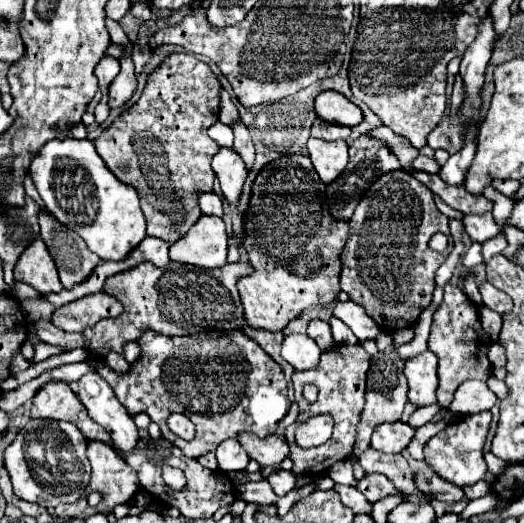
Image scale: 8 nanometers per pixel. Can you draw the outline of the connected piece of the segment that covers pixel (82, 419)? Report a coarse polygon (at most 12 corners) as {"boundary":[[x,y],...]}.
{"boundary":[[49,381],[33,397],[31,417],[69,421],[89,441],[109,433],[89,419],[65,381]]}

